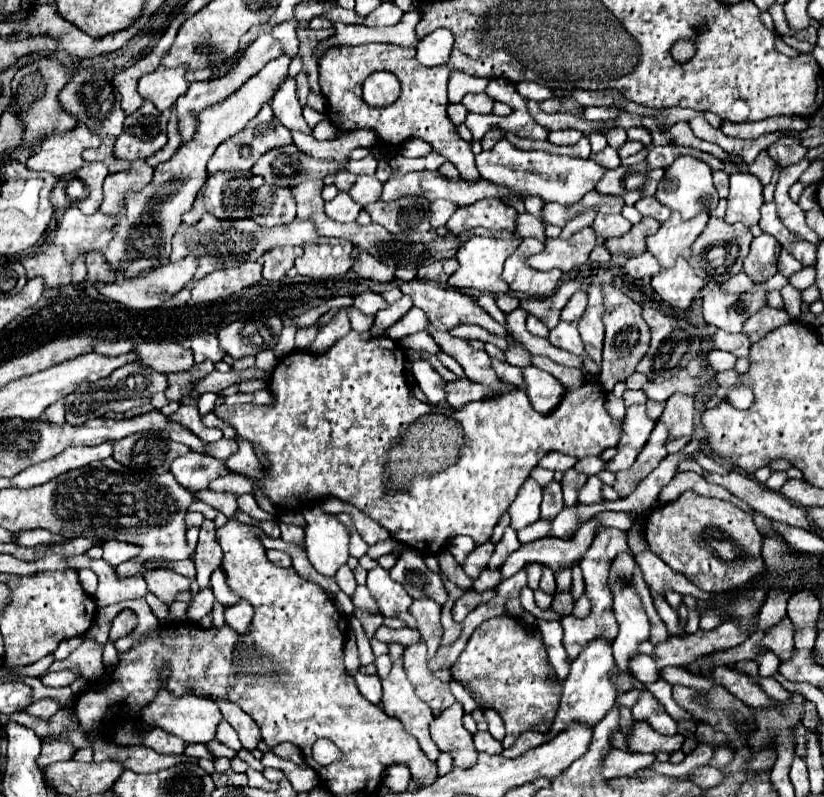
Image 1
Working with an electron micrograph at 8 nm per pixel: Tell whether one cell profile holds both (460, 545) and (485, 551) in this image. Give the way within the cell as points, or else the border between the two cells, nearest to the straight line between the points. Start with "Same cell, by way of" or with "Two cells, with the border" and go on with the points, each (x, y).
Two cells, with the border (462, 565), (465, 561), (465, 558), (467, 558), (467, 556), (475, 549), (475, 546)

